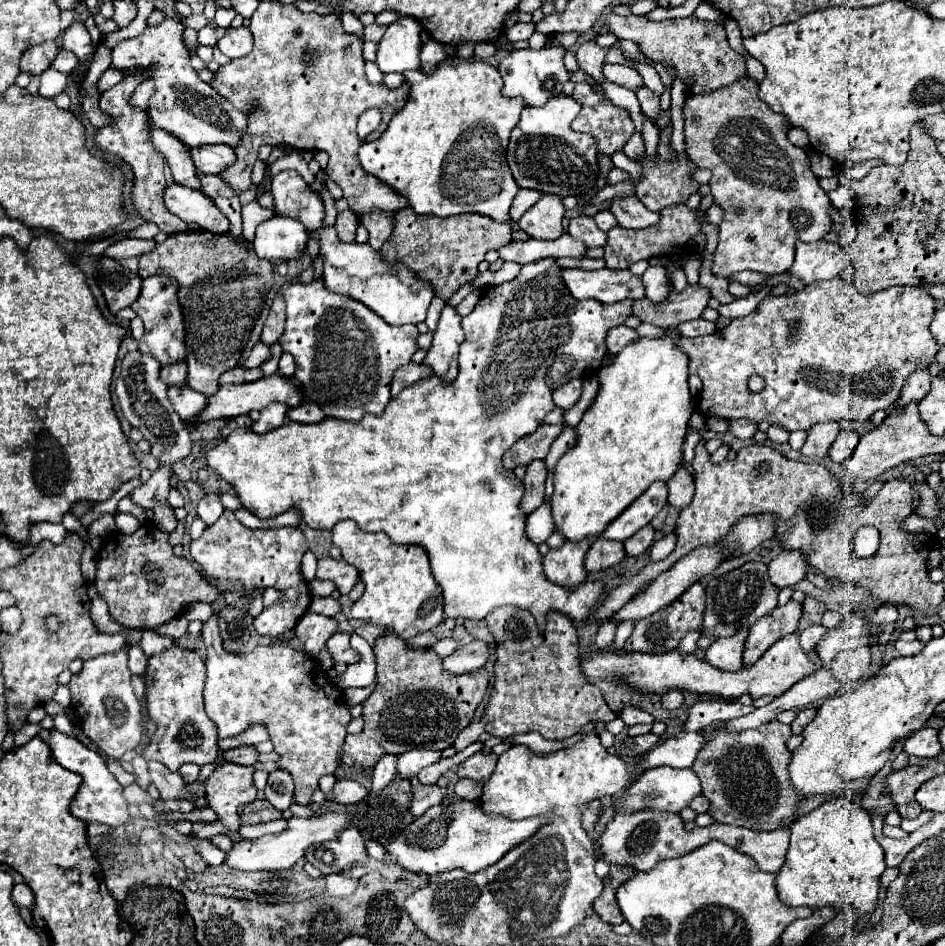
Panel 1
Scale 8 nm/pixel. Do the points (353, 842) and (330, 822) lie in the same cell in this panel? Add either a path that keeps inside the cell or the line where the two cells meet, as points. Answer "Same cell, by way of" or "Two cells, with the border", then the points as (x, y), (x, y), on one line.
Two cells, with the border (304, 862), (305, 851), (308, 848), (310, 848), (311, 845), (320, 842), (330, 841), (336, 838), (336, 836), (340, 833), (340, 830), (353, 826)

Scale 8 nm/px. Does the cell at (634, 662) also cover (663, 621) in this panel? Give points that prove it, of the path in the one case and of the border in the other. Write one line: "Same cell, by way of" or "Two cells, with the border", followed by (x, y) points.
Two cells, with the border (622, 651), (625, 653), (639, 652), (662, 655), (677, 650)

